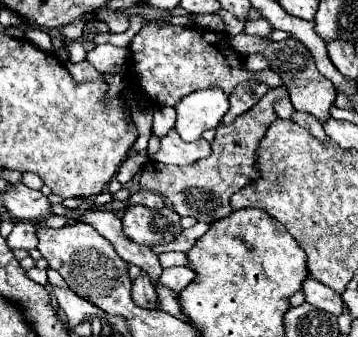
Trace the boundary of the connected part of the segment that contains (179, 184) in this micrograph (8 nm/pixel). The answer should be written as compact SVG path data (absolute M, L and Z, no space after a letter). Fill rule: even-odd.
M276 87L268 91L250 111L242 113L232 125L218 127L216 137L212 141L212 153L204 161L196 161L196 165L176 167L148 161L140 173L140 187L160 193L180 217L188 215L204 223L214 223L230 215L230 197L248 183L260 179L260 171L256 169L256 149L270 123L278 119L274 111L274 101L288 95L288 87Z

